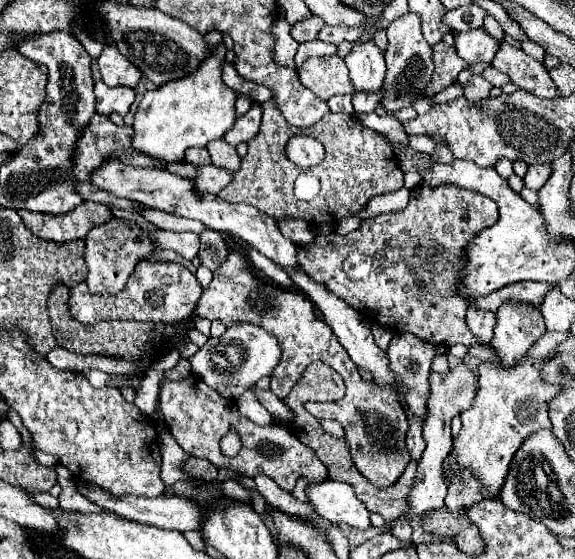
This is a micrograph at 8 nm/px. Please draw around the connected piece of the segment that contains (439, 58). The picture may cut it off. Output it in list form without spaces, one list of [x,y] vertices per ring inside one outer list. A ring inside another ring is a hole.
[[[439,42],[433,48],[433,58],[435,58],[435,72],[433,72],[429,86],[425,88],[425,96],[433,96],[441,92],[443,88],[455,84],[459,72],[467,68],[467,62],[457,56],[455,48],[445,46],[443,42]]]

